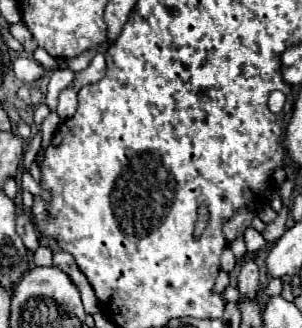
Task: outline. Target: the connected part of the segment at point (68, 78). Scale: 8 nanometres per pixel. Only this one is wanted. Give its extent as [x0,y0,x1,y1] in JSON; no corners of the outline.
[45,68,75,110]

